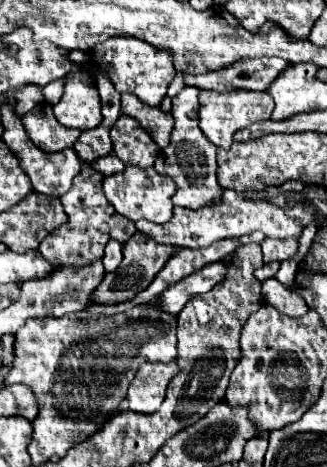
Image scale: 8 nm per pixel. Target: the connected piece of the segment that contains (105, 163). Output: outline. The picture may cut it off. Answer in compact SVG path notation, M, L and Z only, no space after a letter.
M110 155L110 157L102 157L98 161L94 161L92 165L94 169L98 169L100 173L104 173L104 177L108 177L110 173L118 173L124 169L124 163L116 157L116 155Z

